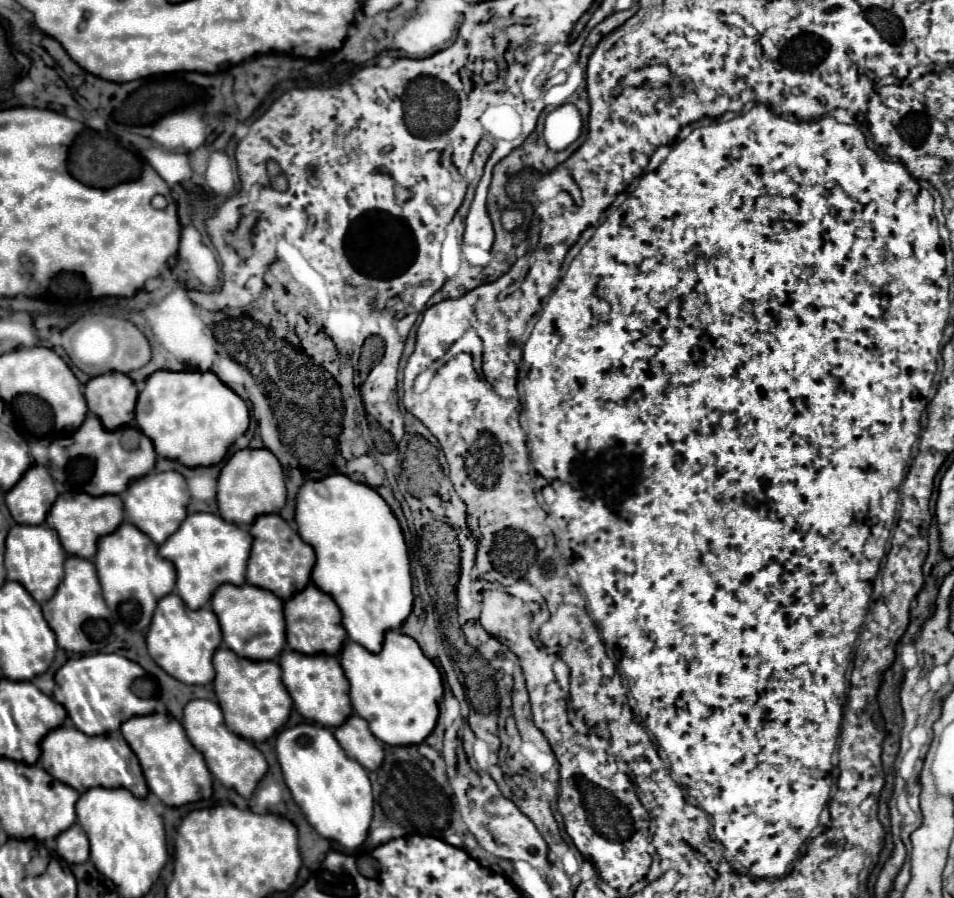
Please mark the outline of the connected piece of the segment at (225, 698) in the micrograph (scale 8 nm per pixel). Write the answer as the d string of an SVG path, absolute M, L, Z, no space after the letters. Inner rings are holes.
M220 647L214 653L214 669L214 691L218 695L226 725L232 729L232 733L254 743L264 743L288 723L292 699L280 681L280 665L276 665L276 661L250 661L238 657L226 647Z

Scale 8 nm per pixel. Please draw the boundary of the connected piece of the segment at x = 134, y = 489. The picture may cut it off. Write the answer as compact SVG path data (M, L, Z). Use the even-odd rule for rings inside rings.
M176 471L148 473L146 477L132 481L128 491L122 493L122 501L124 501L124 515L126 515L124 521L136 525L142 533L152 537L156 545L162 545L180 527L180 521L184 521L190 493L184 477Z

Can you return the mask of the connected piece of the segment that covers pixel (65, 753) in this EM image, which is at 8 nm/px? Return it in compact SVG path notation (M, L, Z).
M62 725L58 729L52 729L44 737L38 765L78 793L84 793L84 789L92 789L92 785L104 785L106 789L122 787L130 793L136 793L136 797L148 797L148 785L144 781L140 763L122 735L88 737L74 727Z

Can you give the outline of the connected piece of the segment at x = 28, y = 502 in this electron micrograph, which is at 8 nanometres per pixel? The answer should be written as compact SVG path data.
M32 465L24 477L6 493L6 505L20 525L42 525L58 491L46 467Z

